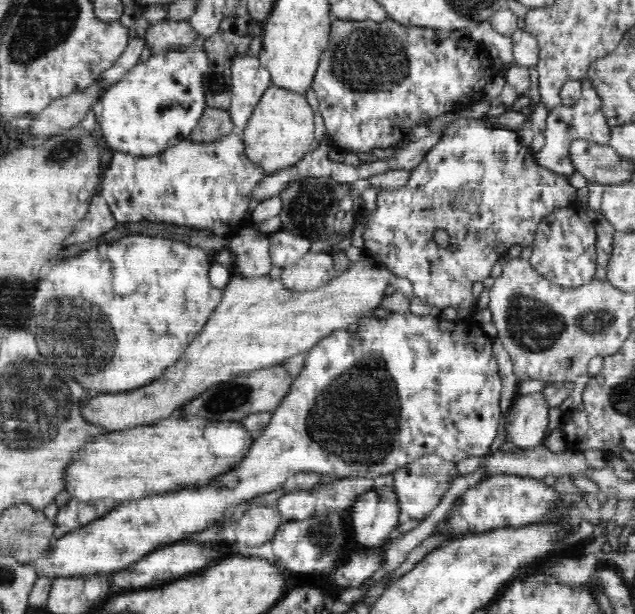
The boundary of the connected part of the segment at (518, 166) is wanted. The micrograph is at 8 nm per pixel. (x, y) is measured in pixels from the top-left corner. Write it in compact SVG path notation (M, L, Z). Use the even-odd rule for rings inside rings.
M460 117L448 123L446 127L437 134L437 140L433 143L425 153L425 157L409 171L409 177L403 185L391 188L377 188L376 203L377 208L371 214L366 214L364 211L359 213L360 217L367 215L367 225L364 230L365 247L372 253L371 257L377 262L382 263L389 268L395 276L407 278L411 280L414 295L418 299L425 300L429 305L434 305L440 310L445 308L455 309L457 311L458 320L471 319L474 315L473 307L475 305L475 297L471 292L471 286L477 281L483 281L491 275L491 269L495 267L495 263L499 258L509 252L511 247L519 245L523 249L529 249L534 243L535 231L537 223L541 217L551 213L561 205L567 205L573 197L576 197L576 189L571 185L571 181L567 176L562 176L552 172L551 170L542 168L537 165L534 159L533 152L527 149L520 140L519 134L516 130L503 129L502 126L487 125L483 119L474 119L473 117ZM443 228L450 235L450 246L446 249L441 249L439 245L433 240L433 233L435 229Z

